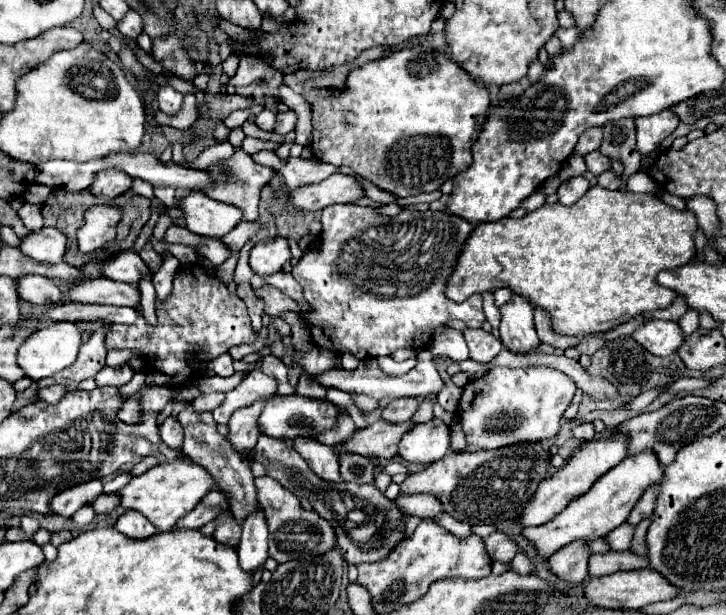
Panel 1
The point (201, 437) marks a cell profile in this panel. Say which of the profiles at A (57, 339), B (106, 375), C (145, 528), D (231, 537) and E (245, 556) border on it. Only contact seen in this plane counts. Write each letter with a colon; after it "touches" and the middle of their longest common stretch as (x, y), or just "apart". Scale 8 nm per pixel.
A: apart
B: apart
C: apart
D: touches (234, 517)
E: touches (249, 515)

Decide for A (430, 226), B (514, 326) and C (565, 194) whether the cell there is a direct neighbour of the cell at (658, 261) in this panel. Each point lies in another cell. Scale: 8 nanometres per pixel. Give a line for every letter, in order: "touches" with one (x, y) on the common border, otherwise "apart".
A: touches (453, 268)
B: touches (525, 299)
C: touches (576, 201)

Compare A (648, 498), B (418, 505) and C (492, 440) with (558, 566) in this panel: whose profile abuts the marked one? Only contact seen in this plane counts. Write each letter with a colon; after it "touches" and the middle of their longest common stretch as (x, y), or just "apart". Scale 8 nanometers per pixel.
A: apart
B: apart
C: apart

